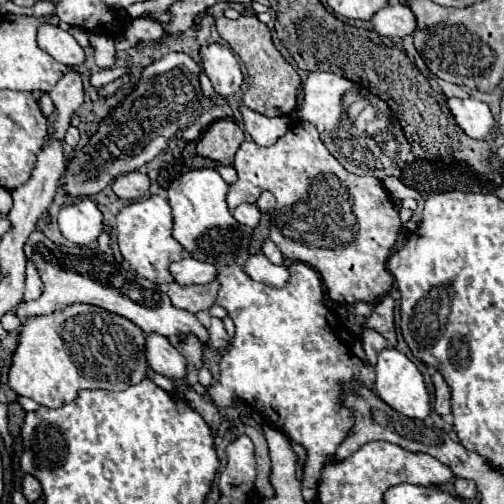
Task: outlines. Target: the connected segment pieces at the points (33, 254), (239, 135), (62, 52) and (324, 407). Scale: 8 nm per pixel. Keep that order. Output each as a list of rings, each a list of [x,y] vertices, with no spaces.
[[[32,232],[24,244],[24,256],[28,258],[28,262],[36,266],[40,274],[42,294],[36,300],[30,300],[30,302],[22,300],[16,306],[14,312],[22,320],[30,316],[52,314],[70,304],[84,302],[132,320],[146,334],[156,332],[162,336],[172,336],[172,334],[192,332],[204,344],[208,344],[208,332],[194,314],[174,308],[164,288],[134,274],[130,266],[126,266],[124,262],[116,262],[112,254],[104,254],[98,248],[90,248],[90,246],[72,246],[72,250],[66,250],[66,246],[56,246],[42,232]]]
[[[234,120],[214,122],[198,140],[198,154],[218,160],[222,166],[232,166],[238,146],[244,142],[244,132]]]
[[[44,24],[40,26],[38,30],[38,46],[48,52],[54,60],[70,66],[70,68],[76,68],[80,64],[84,64],[86,56],[84,56],[84,50],[82,46],[74,40],[74,36],[58,26],[52,26],[52,24]]]
[[[232,264],[220,270],[218,274],[220,290],[216,304],[222,306],[236,324],[236,334],[228,348],[228,354],[220,360],[220,378],[216,388],[208,388],[208,396],[216,406],[230,406],[236,400],[248,402],[254,410],[266,418],[268,424],[288,434],[294,444],[302,444],[308,452],[308,462],[304,468],[302,492],[306,500],[312,500],[316,494],[316,482],[320,476],[322,462],[328,454],[334,454],[338,444],[350,434],[354,426],[352,410],[340,402],[342,386],[358,380],[366,388],[374,388],[374,366],[366,360],[360,338],[346,334],[338,318],[328,310],[324,302],[324,286],[320,274],[304,264],[290,264],[290,282],[284,288],[272,288],[262,282],[254,282],[240,264]]]

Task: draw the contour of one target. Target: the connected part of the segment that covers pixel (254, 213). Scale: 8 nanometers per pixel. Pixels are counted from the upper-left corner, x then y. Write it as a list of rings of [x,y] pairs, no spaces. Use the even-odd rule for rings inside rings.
[[[240,204],[236,210],[232,210],[232,216],[240,224],[250,226],[250,228],[258,226],[258,222],[260,222],[260,210],[256,208],[256,204]]]

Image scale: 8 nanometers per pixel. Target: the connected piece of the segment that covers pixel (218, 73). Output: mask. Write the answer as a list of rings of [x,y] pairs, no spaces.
[[[208,44],[200,50],[200,58],[202,58],[206,76],[210,78],[212,86],[214,86],[216,96],[226,98],[240,90],[244,76],[242,76],[238,60],[234,58],[234,54],[228,48],[224,48],[220,44]]]

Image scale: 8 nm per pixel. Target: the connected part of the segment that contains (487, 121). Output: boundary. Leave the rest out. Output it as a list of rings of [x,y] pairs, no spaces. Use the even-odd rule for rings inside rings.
[[[448,98],[446,100],[450,114],[454,116],[456,124],[472,138],[486,138],[494,124],[490,108],[476,98]]]

